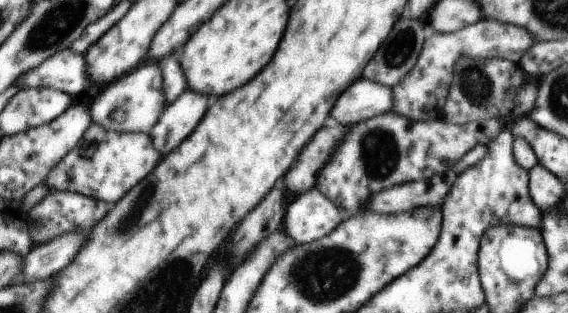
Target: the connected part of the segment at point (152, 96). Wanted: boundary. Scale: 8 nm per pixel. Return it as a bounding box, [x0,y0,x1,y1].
[89,61,168,133]

